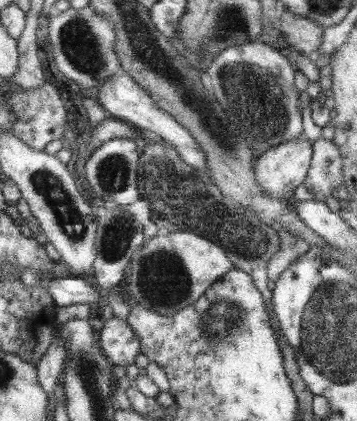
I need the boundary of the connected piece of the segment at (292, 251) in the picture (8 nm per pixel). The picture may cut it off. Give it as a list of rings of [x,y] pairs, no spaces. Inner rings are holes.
[[[270,221],[267,224],[272,225],[276,229],[279,237],[279,248],[267,261],[265,270],[268,281],[275,282],[280,272],[310,247],[299,237],[288,233],[277,221]]]

